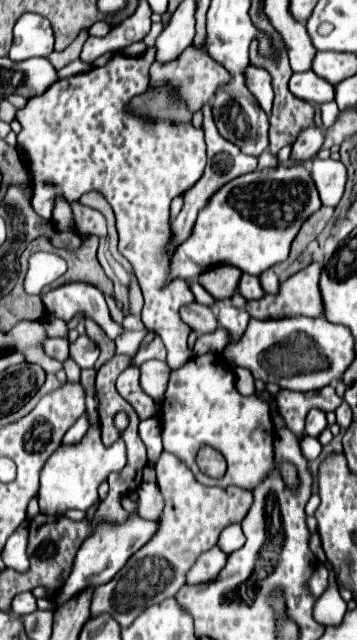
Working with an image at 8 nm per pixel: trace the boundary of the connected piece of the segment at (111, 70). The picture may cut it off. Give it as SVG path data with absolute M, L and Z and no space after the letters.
M147 48L141 56L115 56L101 68L57 80L45 94L29 98L23 108L17 110L17 120L23 130L17 136L17 144L29 154L29 172L33 184L31 205L45 220L51 220L53 196L61 194L71 204L79 200L85 192L99 192L111 204L117 230L119 230L119 252L133 264L135 276L143 290L145 306L141 320L145 328L157 332L167 348L167 364L175 370L181 368L193 352L187 348L187 338L191 328L181 320L179 308L195 302L189 282L183 278L171 278L171 218L169 204L175 196L189 190L205 170L205 140L203 128L195 128L191 122L169 122L153 120L145 114L135 114L129 106L131 98L147 92L151 88L149 68L155 62L155 48Z

